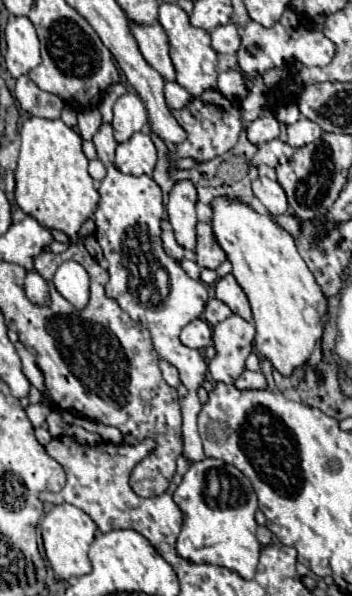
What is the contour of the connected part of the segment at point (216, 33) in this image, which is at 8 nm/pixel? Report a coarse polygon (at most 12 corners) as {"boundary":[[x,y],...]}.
{"boundary":[[216,27],[212,45],[218,53],[234,55],[240,45],[238,27]]}

